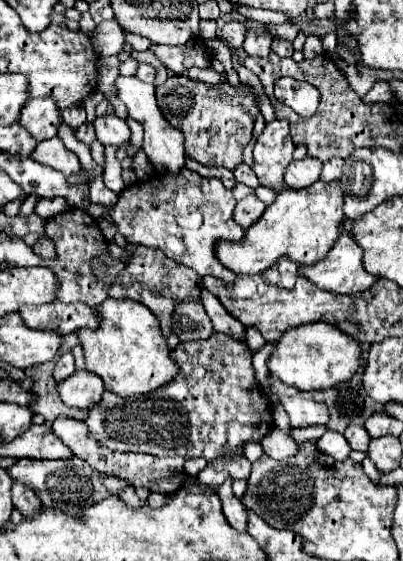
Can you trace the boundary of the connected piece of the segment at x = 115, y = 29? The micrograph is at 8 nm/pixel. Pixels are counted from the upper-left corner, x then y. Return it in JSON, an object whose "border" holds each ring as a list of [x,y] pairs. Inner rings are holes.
{"border":[[[115,19],[98,24],[91,39],[99,57],[117,55],[119,51],[123,51],[123,43],[125,43],[123,31]]]}

